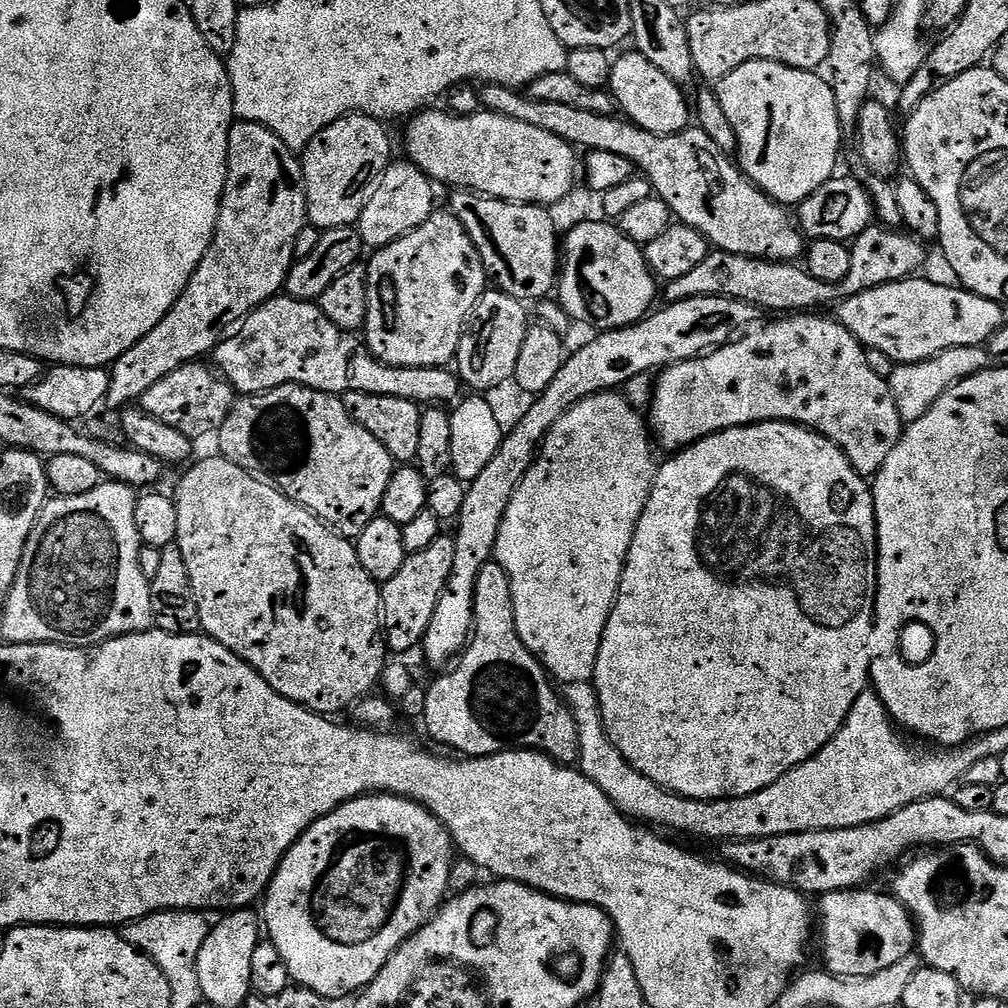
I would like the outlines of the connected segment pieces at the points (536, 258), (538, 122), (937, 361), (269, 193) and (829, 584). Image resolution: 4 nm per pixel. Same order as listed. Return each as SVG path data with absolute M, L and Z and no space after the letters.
M456 190L451 195L449 209L470 234L493 287L523 304L547 299L557 285L562 260L560 238L549 209L482 197L467 190Z
M485 83L479 89L479 94L480 103L487 111L502 114L506 118L514 118L514 122L526 122L526 126L538 126L538 130L546 130L546 134L562 138L577 150L609 152L626 158L639 171L640 168L644 171L641 173L652 184L653 193L660 196L662 202L666 202L666 206L670 206L673 217L679 223L698 230L698 234L708 239L713 249L730 254L756 256L759 260L785 262L799 261L805 255L805 237L797 221L793 217L792 220L788 217L789 209L776 203L757 184L752 183L738 167L737 161L730 158L729 153L718 150L717 144L699 126L689 126L678 134L659 136L642 130L623 115L589 114L588 111L577 110L574 106L529 100L527 95L521 94L517 89L507 88L504 84Z
M983 347L951 348L929 360L917 364L898 364L893 367L891 376L887 377L888 389L892 391L894 406L898 406L898 414L905 425L913 424L946 390L950 390L958 382L970 378L989 367L990 357Z
M249 120L233 123L228 143L226 186L212 244L198 270L190 278L186 290L180 295L178 302L174 302L166 318L162 318L162 322L158 322L158 326L154 326L154 330L150 330L146 338L130 346L130 350L120 355L111 365L110 390L107 392L105 405L118 412L133 402L139 402L142 394L146 394L146 390L150 390L154 382L162 382L162 378L184 364L199 361L207 352L209 355L229 329L239 325L259 304L264 304L277 295L285 287L288 271L291 270L296 255L296 239L306 227L307 219L304 169L297 153L291 152L282 138L278 138L278 134L274 134L266 126Z
M771 420L765 424L747 424L744 428L731 428L725 432L716 432L712 436L698 441L697 444L692 444L689 448L675 453L671 458L668 458L665 464L663 461L659 465L652 493L646 502L646 510L642 510L642 518L638 518L638 526L634 530L634 538L630 542L630 550L624 563L620 589L616 595L610 618L606 622L602 642L598 646L598 662L596 663L594 683L602 710L602 722L606 726L606 734L610 738L610 742L614 742L614 746L618 746L618 750L622 750L622 758L626 758L626 762L630 762L630 766L634 766L634 770L638 770L638 774L646 774L646 778L650 778L650 782L658 782L658 786L686 798L729 800L730 798L758 794L758 790L766 790L766 786L774 786L774 782L778 782L778 778L782 778L782 774L794 770L802 762L806 762L811 756L821 752L832 741L834 734L838 734L838 730L844 725L844 720L850 714L858 694L862 694L869 687L873 658L870 645L874 640L872 616L877 615L876 580L878 581L876 511L874 510L874 498L869 481L856 473L854 466L848 461L848 455L837 444L830 442L820 433L786 420Z

